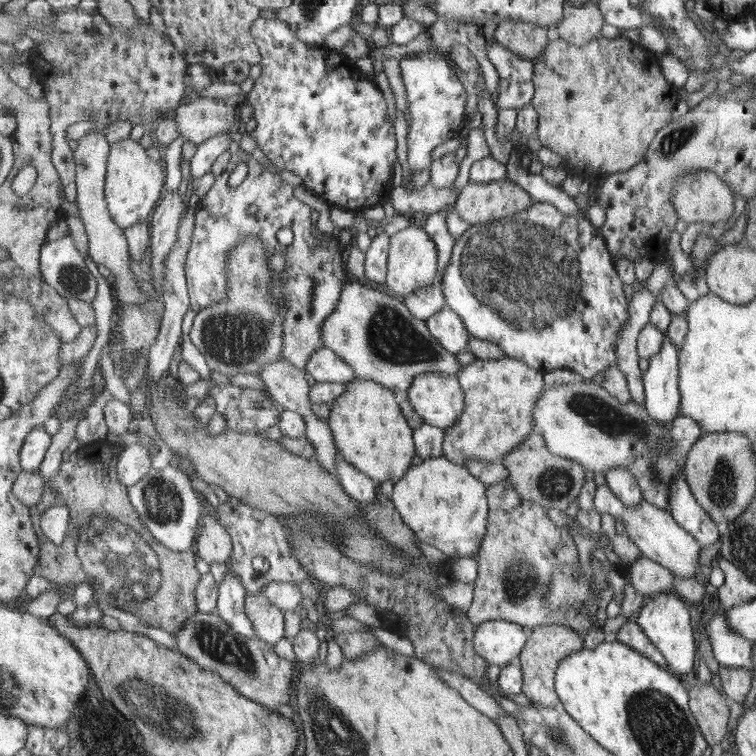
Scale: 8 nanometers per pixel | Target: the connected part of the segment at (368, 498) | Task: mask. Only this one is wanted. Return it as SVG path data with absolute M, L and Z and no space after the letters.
M343 455L337 457L336 463L335 474L349 495L367 506L378 499L379 484L368 474L353 466Z

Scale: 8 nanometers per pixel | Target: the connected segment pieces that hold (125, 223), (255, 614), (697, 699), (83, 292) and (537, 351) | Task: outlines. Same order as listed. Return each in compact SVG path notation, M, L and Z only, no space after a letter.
M131 138L120 140L112 146L108 160L108 177L106 178L106 198L113 220L127 229L139 222L150 220L156 206L165 193L165 169L162 162L151 160L147 149L139 141Z
M247 596L245 609L253 621L257 638L272 645L285 638L285 614L273 602L269 602L267 596Z
M698 682L689 689L691 713L699 724L700 733L709 746L715 746L727 734L727 704L712 685Z
M70 235L46 242L40 254L42 278L62 297L93 303L98 295L97 278L75 248Z
M535 202L530 209L517 213L515 216L505 217L499 221L470 225L469 230L456 241L452 262L450 262L443 276L443 286L447 305L463 318L471 337L496 343L505 350L507 357L525 362L539 371L550 373L567 368L581 374L585 378L585 382L591 383L597 374L601 374L601 372L617 364L617 342L621 338L623 326L631 320L631 313L629 313L629 302L623 291L623 282L621 282L621 278L615 269L614 256L608 249L604 234L600 228L595 228L589 222L587 209L583 208L583 210L580 208L578 214L565 214L551 202Z

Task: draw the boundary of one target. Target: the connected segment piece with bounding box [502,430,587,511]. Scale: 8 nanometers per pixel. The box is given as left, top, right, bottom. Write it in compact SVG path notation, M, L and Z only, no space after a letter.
M535 430L525 443L506 454L502 462L509 469L509 480L519 493L530 501L538 502L541 506L565 510L571 502L578 502L586 483L585 467L573 459L568 459L551 453L543 434Z

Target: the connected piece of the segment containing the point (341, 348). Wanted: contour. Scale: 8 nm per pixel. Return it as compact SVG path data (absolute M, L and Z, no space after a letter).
M358 281L348 282L344 286L344 292L341 293L335 313L323 324L323 343L326 348L335 351L337 356L351 365L358 379L377 382L395 392L408 392L413 385L413 380L421 374L433 372L458 377L463 370L463 366L457 361L456 354L445 350L437 339L432 337L427 323L415 318L402 298L390 291L379 292L372 287L359 284Z

